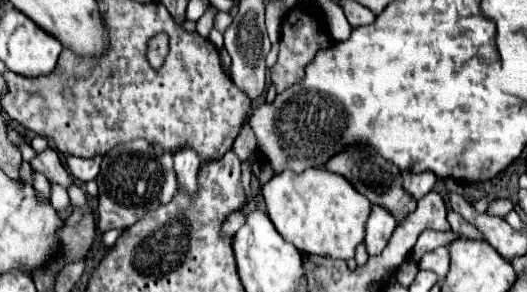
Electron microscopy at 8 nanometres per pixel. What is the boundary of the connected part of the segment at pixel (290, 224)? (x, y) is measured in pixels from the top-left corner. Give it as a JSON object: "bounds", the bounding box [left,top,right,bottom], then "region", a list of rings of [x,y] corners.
{"bounds":[262,167,372,261],"region":[[[314,167],[300,175],[282,171],[262,185],[262,197],[276,231],[304,253],[346,261],[354,257],[356,245],[364,241],[364,225],[372,205],[364,195],[358,195],[342,175]]]}

